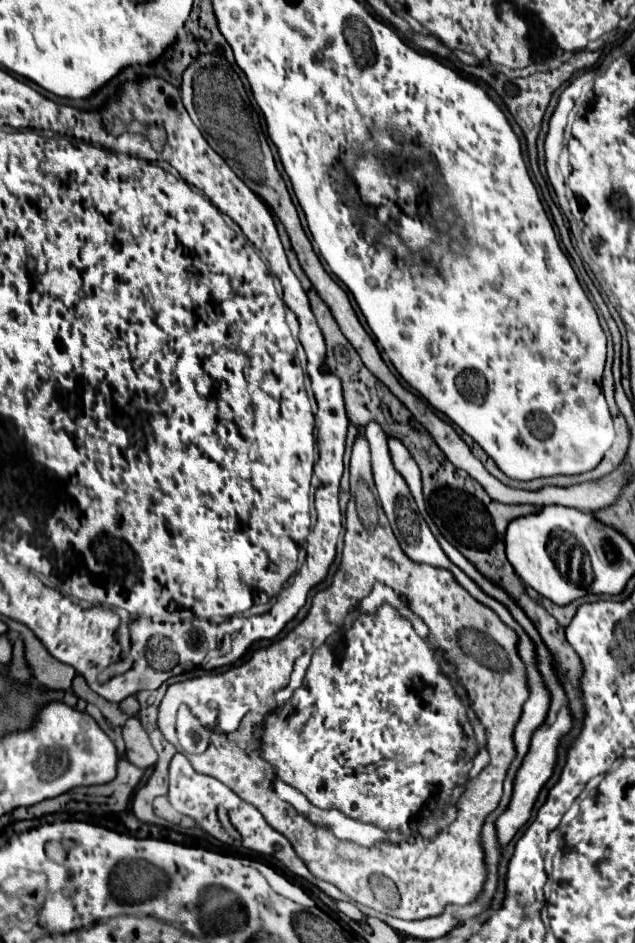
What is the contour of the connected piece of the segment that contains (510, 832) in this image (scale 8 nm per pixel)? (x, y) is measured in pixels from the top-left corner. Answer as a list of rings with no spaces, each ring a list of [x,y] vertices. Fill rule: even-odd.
[[[551,680],[547,686],[551,688],[551,698],[549,698],[549,710],[547,710],[547,718],[545,722],[533,732],[531,736],[531,744],[529,744],[529,752],[523,758],[521,768],[515,774],[515,784],[513,784],[513,796],[511,802],[507,806],[507,810],[495,820],[495,830],[497,830],[497,842],[503,848],[513,836],[515,832],[529,820],[531,816],[531,808],[537,800],[539,790],[545,786],[545,782],[551,778],[553,768],[555,768],[555,760],[557,760],[557,746],[559,746],[559,738],[563,734],[567,734],[571,730],[571,712],[567,708],[567,698],[565,694],[557,692],[557,680]]]

